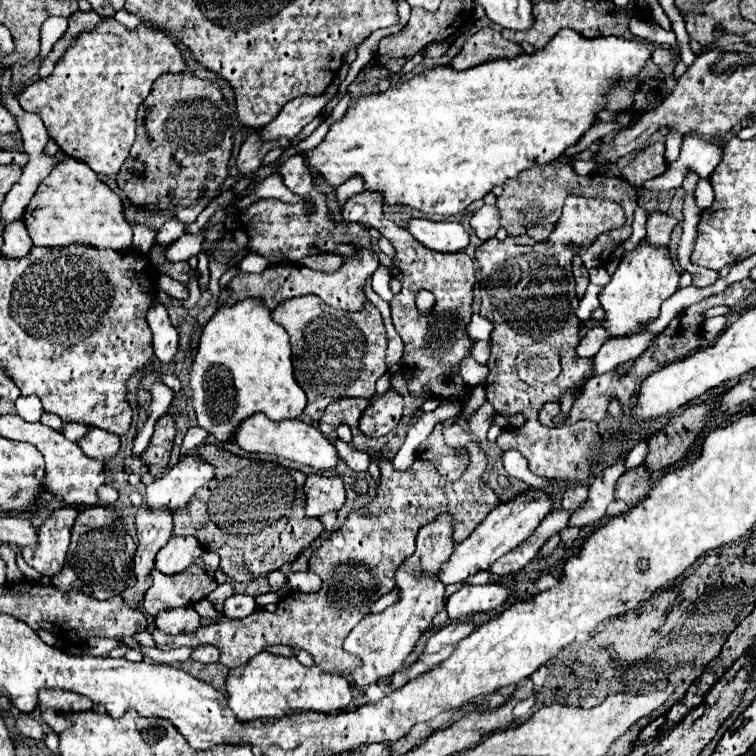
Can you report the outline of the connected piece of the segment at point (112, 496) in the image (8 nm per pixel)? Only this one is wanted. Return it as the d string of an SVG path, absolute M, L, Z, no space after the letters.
M103 485L99 491L97 491L97 497L99 497L99 503L103 505L113 505L117 501L117 491L109 485Z

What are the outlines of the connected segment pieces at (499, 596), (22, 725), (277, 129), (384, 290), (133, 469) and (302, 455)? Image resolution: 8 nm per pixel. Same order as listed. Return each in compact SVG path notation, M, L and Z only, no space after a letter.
M487 583L487 585L463 585L459 591L455 591L449 597L447 611L451 619L463 621L479 611L493 611L501 603L507 601L511 595L511 589L499 583Z
M19 717L17 719L17 729L25 735L25 737L31 737L31 739L43 739L43 727L41 723L35 719L35 717Z
M335 77L329 83L329 89L325 89L325 93L321 97L297 97L293 101L289 101L281 113L261 129L261 137L263 139L279 139L279 137L287 137L293 139L307 123L311 123L327 105L329 99L339 95L339 79Z
M380 265L377 269L375 275L373 275L373 289L379 293L380 297L386 301L390 302L393 299L393 292L391 287L389 287L389 281L391 281L391 271L388 267Z
M127 457L125 459L125 471L129 473L137 473L137 475L145 475L147 473L147 465L139 459L139 457Z
M257 413L251 415L247 421L243 421L243 425L239 427L237 435L235 435L235 443L239 447L243 447L249 453L269 453L269 455L277 455L277 457L285 457L291 459L295 463L303 463L309 467L315 467L317 471L327 471L327 469L335 469L339 463L337 457L337 449L335 445L323 435L319 433L313 425L303 423L301 419L283 419L283 421L271 421L265 415Z

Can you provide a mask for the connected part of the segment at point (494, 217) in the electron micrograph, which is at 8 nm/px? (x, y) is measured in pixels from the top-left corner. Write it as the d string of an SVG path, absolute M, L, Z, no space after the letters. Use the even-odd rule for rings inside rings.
M483 205L473 217L471 217L471 229L475 231L475 235L481 241L487 241L491 237L495 237L497 229L499 229L499 215L497 209L491 205Z

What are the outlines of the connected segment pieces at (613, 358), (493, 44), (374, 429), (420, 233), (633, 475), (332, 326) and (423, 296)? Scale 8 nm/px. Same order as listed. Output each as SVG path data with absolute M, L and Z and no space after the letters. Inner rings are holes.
M637 333L631 337L619 337L619 339L609 339L603 343L599 353L593 359L593 375L603 375L607 371L613 371L619 363L637 359L639 353L643 353L653 341L657 339L657 333Z
M485 27L465 41L461 53L451 61L451 67L469 69L493 59L513 59L521 53L521 45L507 41L501 37L499 31Z
M395 387L387 389L381 397L369 403L359 421L359 431L367 437L383 437L387 435L401 419L403 399Z
M411 219L409 233L425 247L439 253L465 251L469 245L467 229L455 221L437 223L437 221L427 221L427 219Z
M641 465L639 469L631 469L625 475L619 477L615 497L627 505L637 505L641 499L647 497L651 489L651 475L647 475L645 467Z
M303 295L295 299L283 301L273 313L271 319L281 325L289 337L291 337L291 351L293 351L293 367L295 367L295 379L301 385L301 389L307 393L307 407L305 413L319 421L323 417L323 411L329 403L345 399L345 397L365 397L371 399L375 395L375 383L377 379L387 371L385 363L385 351L387 351L387 333L381 319L381 313L375 305L365 305L361 313L347 313L343 315L343 321L335 321L335 309L325 305L317 295Z
M419 291L417 293L417 307L419 307L421 313L427 313L433 307L433 303L435 303L433 293L429 293L429 291Z

